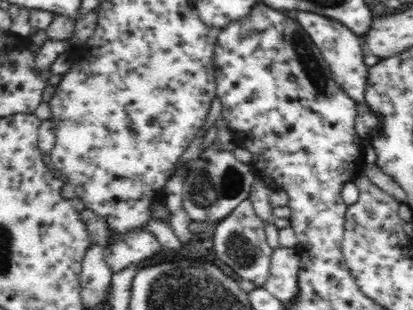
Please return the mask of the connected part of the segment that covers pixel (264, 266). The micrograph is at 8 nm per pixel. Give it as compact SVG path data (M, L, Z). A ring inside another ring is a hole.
M248 197L225 220L218 222L213 249L216 258L230 267L238 277L253 282L256 287L265 284L270 275L273 248L267 243L265 223L255 214Z

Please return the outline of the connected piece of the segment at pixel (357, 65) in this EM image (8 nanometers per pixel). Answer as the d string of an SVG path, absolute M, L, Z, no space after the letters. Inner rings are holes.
M301 10L291 13L294 19L313 40L313 43L321 50L329 70L333 72L335 81L346 91L350 98L356 103L355 129L362 139L368 140L374 130L378 130L380 119L374 111L366 104L366 78L369 66L364 63L364 48L360 37L356 36L347 26L337 20L314 14L313 12L302 12Z

